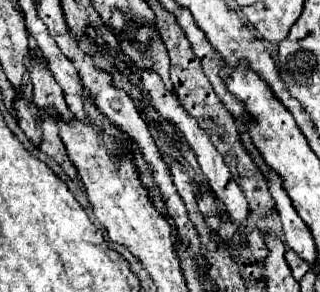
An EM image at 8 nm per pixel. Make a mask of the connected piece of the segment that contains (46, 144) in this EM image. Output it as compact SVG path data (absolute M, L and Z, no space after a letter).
M40 112L40 118L42 118L42 132L44 132L44 140L40 144L40 150L46 152L58 166L62 166L62 170L68 174L68 178L72 182L80 182L78 172L76 172L72 160L68 158L66 148L58 136L58 124L54 120L46 120L46 112Z

